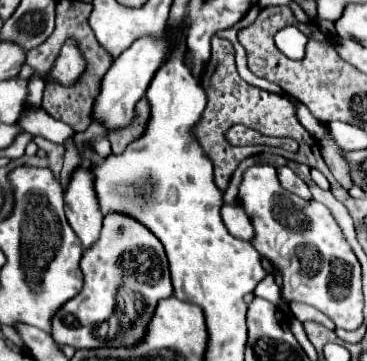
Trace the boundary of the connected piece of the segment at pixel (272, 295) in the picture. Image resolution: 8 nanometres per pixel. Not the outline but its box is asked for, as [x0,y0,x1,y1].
[254,274,288,312]

